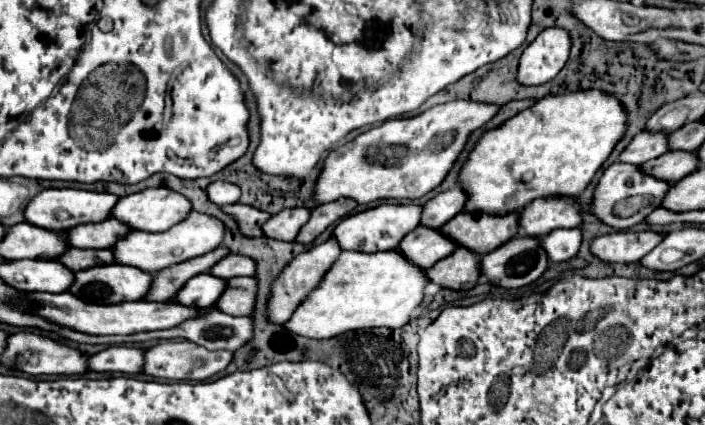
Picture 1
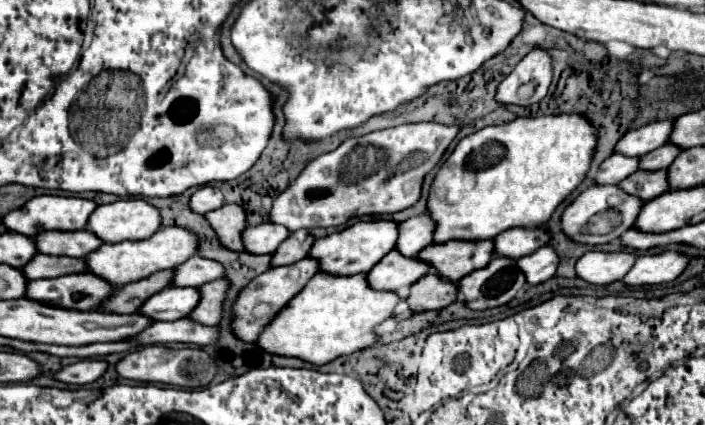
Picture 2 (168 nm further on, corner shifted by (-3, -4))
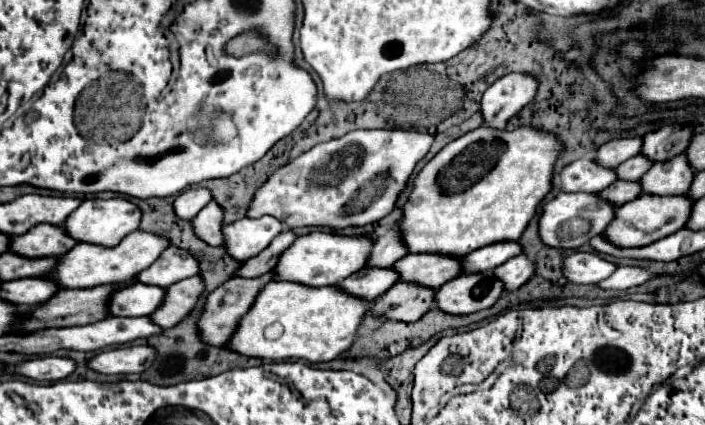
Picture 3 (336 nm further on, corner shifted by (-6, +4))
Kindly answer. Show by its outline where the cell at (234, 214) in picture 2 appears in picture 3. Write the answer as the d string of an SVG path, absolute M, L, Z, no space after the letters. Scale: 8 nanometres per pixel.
M211 200L193 220L195 234L211 246L223 246L223 208Z

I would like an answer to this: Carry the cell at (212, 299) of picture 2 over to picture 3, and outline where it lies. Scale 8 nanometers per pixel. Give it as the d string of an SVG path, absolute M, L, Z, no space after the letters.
M191 276L187 280L171 284L171 288L167 288L163 306L155 314L151 314L151 318L155 320L155 324L159 324L163 328L177 326L179 322L185 320L185 316L191 314L199 296L203 294L203 290L205 288L203 288L201 276Z

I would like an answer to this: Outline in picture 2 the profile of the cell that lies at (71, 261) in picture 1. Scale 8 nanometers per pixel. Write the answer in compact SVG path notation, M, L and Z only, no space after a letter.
M36 254L24 268L22 274L26 280L38 280L38 278L58 278L64 274L80 274L84 272L84 260L76 258L60 258L60 256L44 256Z

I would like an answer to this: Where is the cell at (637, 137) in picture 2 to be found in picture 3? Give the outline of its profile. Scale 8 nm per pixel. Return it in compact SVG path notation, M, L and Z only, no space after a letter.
M633 136L633 138L613 138L605 142L599 152L597 152L597 162L603 166L619 166L621 162L629 160L631 156L639 154L639 148L643 144L643 136Z

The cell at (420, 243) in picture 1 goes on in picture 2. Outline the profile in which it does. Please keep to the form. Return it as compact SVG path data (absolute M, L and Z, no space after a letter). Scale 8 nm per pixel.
M392 250L368 272L366 280L370 288L396 292L404 298L406 290L426 274L428 274L428 268L424 268L420 260L404 258L396 250Z

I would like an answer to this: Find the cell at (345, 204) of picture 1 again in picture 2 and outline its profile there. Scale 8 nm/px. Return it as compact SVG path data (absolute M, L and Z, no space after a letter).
M298 230L292 232L280 246L278 250L272 254L270 266L286 266L286 264L294 264L302 258L308 256L308 250L312 248L314 238L308 234L308 230Z

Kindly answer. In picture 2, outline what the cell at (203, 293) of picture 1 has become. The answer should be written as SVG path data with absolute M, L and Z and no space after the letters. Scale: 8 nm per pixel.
M166 286L154 296L150 296L140 308L138 314L152 320L180 320L192 312L198 304L200 294L196 288L172 288Z

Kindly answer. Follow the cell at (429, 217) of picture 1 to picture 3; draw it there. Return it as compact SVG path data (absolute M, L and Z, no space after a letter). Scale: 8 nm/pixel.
M393 226L383 236L377 238L369 254L367 266L389 268L395 264L395 260L401 260L405 254L407 254L407 248L403 248L403 240L399 240L399 226Z

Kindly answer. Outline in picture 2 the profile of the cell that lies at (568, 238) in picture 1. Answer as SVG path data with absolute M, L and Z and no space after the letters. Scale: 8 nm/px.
M542 246L532 256L518 258L516 266L526 276L528 286L542 284L556 272L556 252L552 252L552 248Z

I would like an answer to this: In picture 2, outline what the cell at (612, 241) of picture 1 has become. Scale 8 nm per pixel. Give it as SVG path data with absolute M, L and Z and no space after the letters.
M590 250L576 262L576 276L594 286L608 286L620 280L628 268L636 262L636 256L622 252L596 252Z

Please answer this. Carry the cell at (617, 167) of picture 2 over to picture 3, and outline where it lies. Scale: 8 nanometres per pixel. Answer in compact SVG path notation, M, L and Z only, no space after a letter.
M575 160L561 172L565 192L601 192L615 180L615 168L603 168L595 160Z

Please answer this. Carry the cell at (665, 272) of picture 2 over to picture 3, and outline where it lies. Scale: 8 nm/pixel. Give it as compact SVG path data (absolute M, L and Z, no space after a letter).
M619 266L609 278L599 282L599 286L603 290L629 290L629 288L635 288L639 284L649 282L651 278L655 278L655 274L649 272L647 268L641 268L641 266Z

